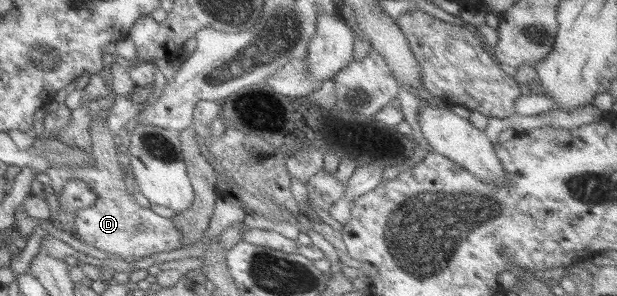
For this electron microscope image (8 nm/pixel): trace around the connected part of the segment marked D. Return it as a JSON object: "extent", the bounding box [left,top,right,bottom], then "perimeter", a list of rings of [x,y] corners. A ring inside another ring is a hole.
{"extent":[46,116,181,259],"perimeter":[[[106,116],[91,118],[90,135],[91,150],[89,151],[96,163],[89,166],[50,166],[46,174],[50,177],[50,188],[58,195],[64,184],[70,180],[82,180],[96,192],[96,203],[75,211],[76,237],[90,247],[112,254],[118,259],[144,259],[153,254],[169,252],[181,246],[181,235],[172,222],[165,217],[158,216],[152,210],[138,204],[133,195],[126,191],[125,177],[117,159],[117,152],[121,149],[114,141],[115,134],[108,126]]]}

